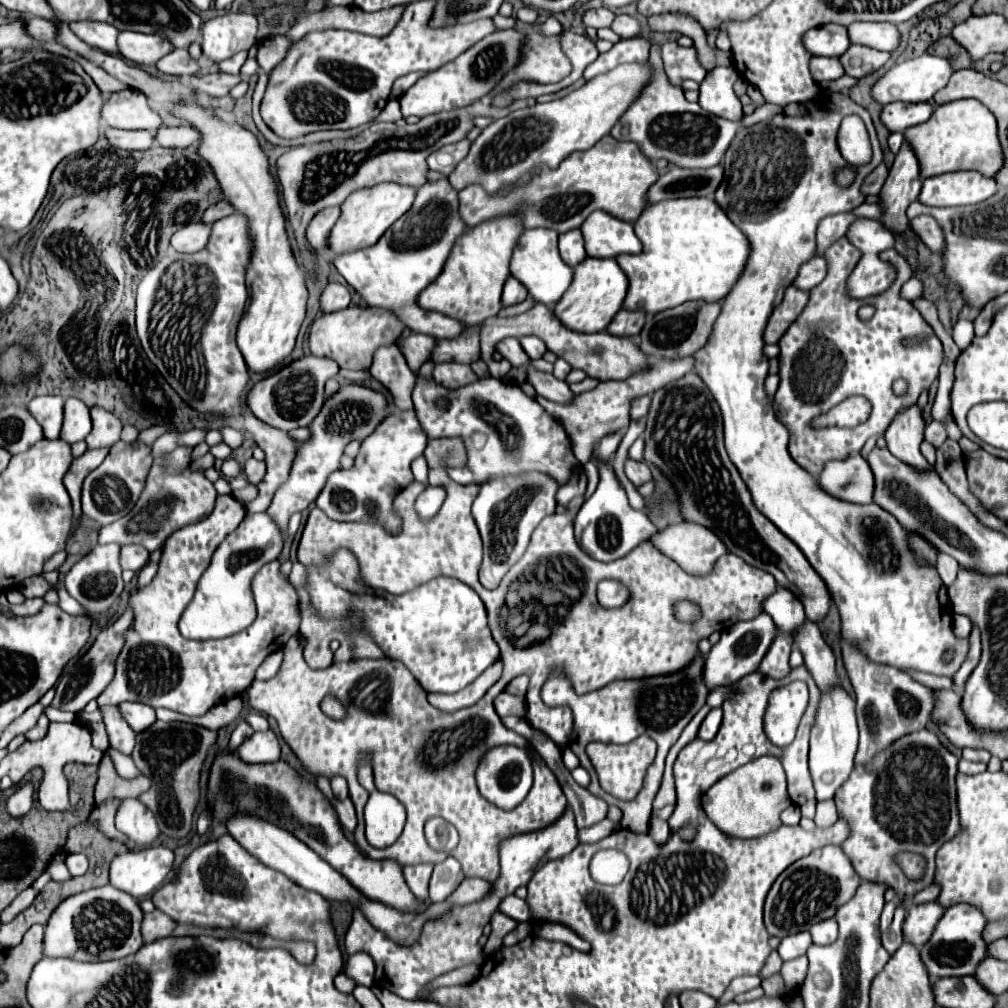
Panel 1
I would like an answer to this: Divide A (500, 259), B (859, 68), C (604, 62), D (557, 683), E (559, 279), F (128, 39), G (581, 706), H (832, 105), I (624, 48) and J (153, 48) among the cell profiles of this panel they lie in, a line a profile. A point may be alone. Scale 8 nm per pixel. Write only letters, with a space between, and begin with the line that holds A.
A
B
C I
D G
E
F J
H

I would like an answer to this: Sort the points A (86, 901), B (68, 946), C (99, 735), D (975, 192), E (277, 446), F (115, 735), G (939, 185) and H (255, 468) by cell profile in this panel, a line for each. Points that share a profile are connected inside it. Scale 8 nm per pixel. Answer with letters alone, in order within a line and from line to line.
A B
C
D G
E
F
H

